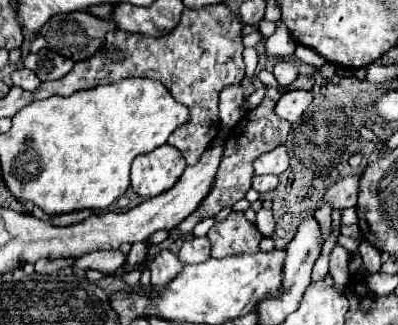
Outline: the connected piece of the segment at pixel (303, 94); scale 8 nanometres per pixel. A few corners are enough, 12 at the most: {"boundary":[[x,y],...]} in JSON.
{"boundary":[[288,91],[276,103],[276,115],[294,123],[308,109],[310,91]]}

